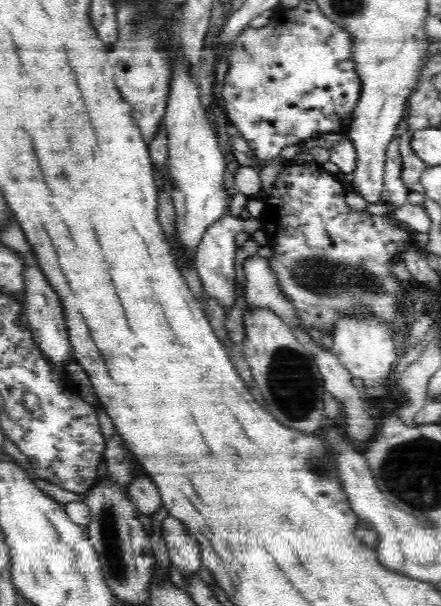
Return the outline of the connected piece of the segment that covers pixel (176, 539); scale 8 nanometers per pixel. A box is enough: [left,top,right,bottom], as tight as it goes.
[162,516,202,577]

